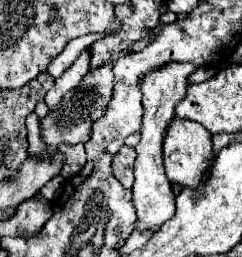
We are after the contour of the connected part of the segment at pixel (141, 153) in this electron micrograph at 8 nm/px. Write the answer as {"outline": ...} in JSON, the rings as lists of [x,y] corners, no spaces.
{"outline":[[[167,65],[161,71],[155,71],[143,79],[143,123],[141,123],[141,141],[135,147],[135,183],[133,183],[133,207],[137,211],[135,231],[157,231],[171,215],[175,215],[175,193],[171,183],[165,177],[163,169],[163,139],[175,117],[175,107],[183,101],[187,91],[187,77],[195,71],[193,65]]]}

